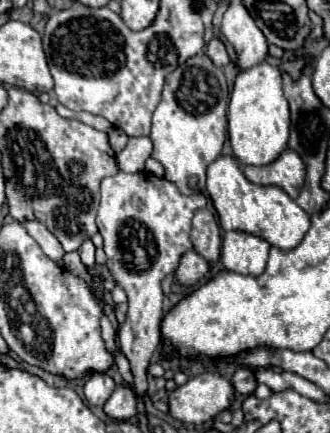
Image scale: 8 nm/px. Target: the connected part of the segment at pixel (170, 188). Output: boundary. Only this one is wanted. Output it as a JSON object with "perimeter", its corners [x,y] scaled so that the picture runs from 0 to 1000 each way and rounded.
{"perimeter":[[[373,400],[306,418],[306,473],[294,492],[294,524],[318,557],[324,617],[391,686],[385,737],[367,751],[361,806],[397,838],[403,903],[415,917],[445,912],[445,848],[464,811],[488,783],[488,704],[494,672],[488,649],[506,630],[524,630],[536,603],[579,575],[573,533],[579,506],[597,483],[627,473],[615,446],[548,450],[536,432],[464,400]]]}

